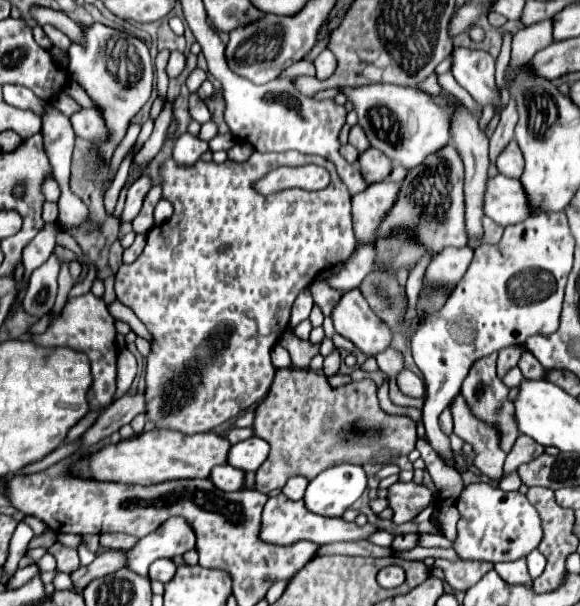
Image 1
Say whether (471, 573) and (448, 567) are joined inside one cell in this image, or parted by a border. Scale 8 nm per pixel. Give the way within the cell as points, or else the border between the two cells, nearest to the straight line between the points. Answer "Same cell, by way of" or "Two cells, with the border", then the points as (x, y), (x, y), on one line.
Same cell, by way of (469, 570)

